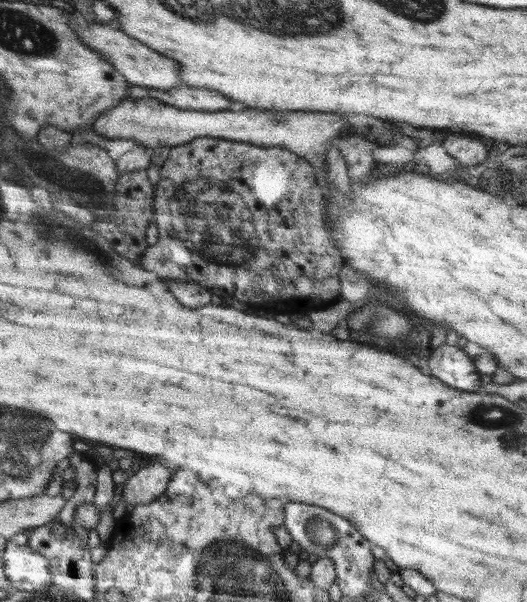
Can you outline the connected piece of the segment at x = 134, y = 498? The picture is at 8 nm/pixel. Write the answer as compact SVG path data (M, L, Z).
M154 461L126 480L122 490L122 500L126 501L127 505L134 506L153 502L165 493L172 475L174 469L168 469L166 465Z

